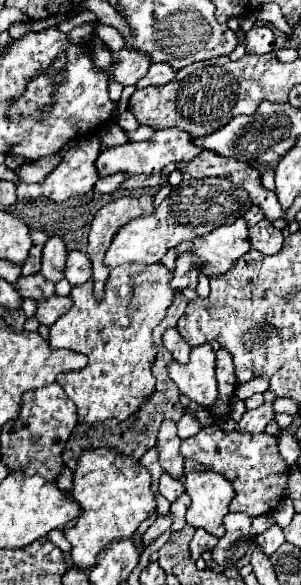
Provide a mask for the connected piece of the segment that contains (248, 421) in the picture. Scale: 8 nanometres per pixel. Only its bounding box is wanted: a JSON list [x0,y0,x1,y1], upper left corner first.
[237,403,275,435]

